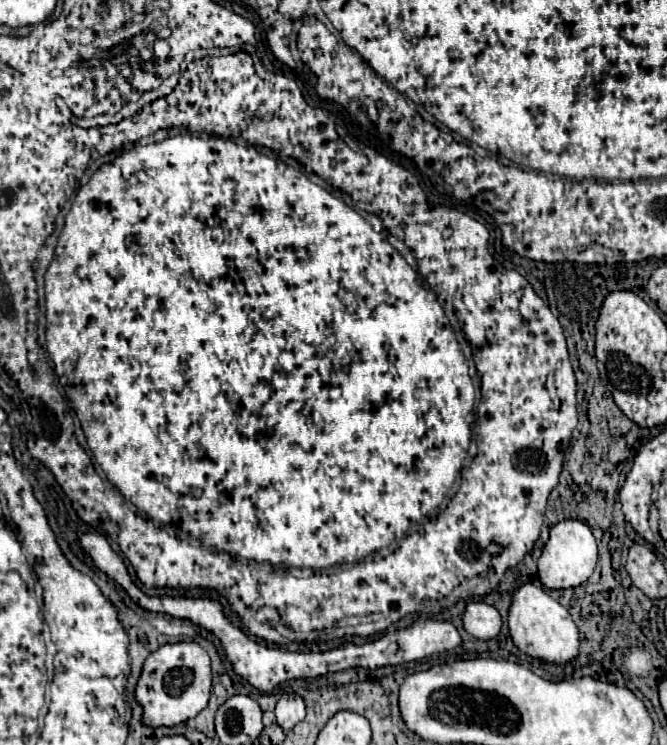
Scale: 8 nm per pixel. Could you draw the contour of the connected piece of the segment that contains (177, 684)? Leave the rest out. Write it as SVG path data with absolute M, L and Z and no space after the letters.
M197 641L161 645L145 659L135 691L135 697L143 707L143 721L153 727L171 727L197 717L209 703L211 677L211 659Z

